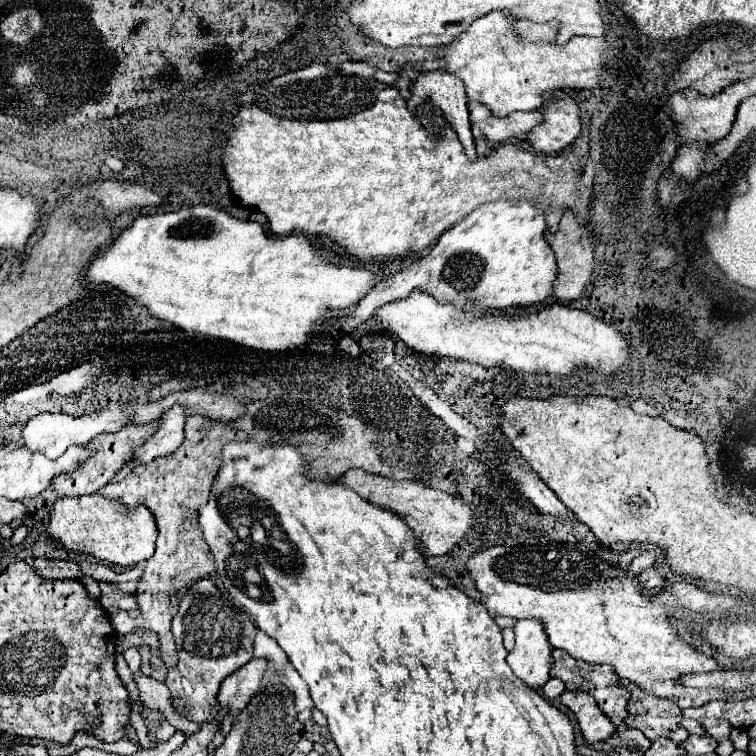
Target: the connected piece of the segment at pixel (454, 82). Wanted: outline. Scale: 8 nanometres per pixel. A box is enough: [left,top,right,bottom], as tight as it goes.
[409,71,475,159]

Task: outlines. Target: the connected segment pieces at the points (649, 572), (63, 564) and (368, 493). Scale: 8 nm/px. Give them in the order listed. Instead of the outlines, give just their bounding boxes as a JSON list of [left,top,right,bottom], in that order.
[[639,566,664,595],[35,558,81,579],[339,469,479,557]]

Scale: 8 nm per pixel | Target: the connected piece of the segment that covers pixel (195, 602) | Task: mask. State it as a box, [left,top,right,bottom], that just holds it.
[165,579,257,735]

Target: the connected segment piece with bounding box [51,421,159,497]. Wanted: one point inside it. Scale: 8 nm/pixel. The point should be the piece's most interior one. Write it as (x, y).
(114, 450)

